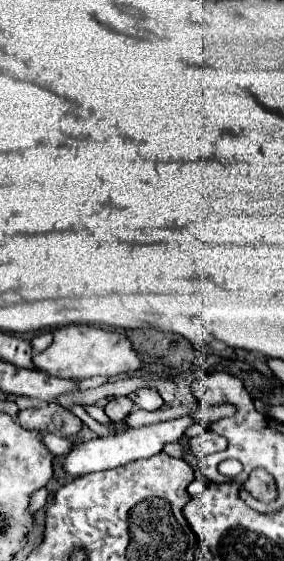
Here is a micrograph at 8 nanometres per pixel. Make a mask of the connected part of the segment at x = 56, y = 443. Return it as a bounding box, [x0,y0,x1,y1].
[41,433,73,455]

